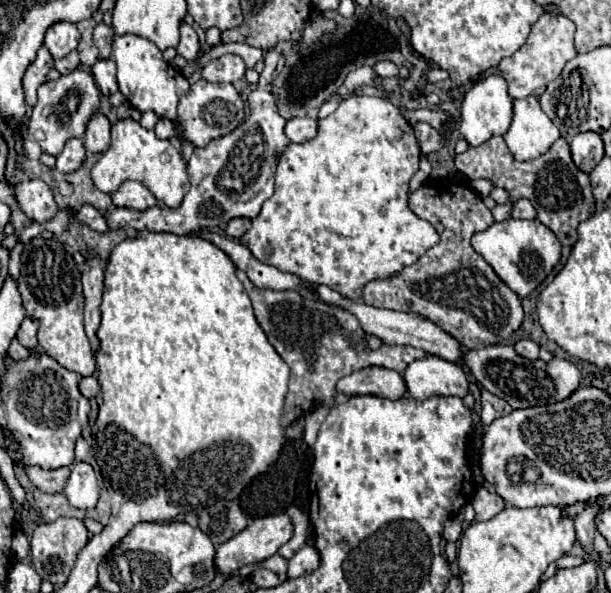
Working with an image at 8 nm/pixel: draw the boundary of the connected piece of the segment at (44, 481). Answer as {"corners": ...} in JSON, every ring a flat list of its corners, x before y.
{"corners":[[23,468,25,474,29,476,29,480,43,492,61,492,67,476,69,476,69,468,57,468,57,470,41,470,41,468]]}

